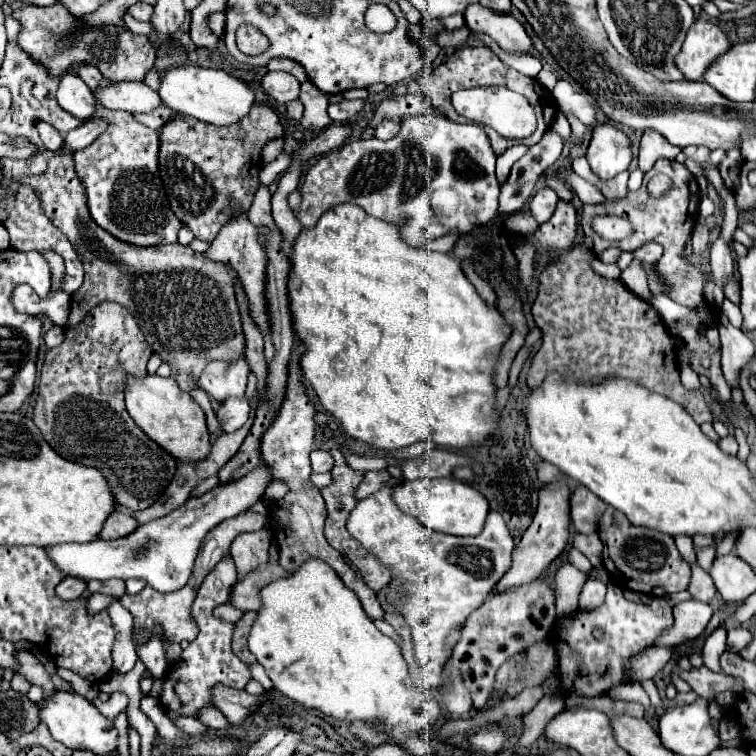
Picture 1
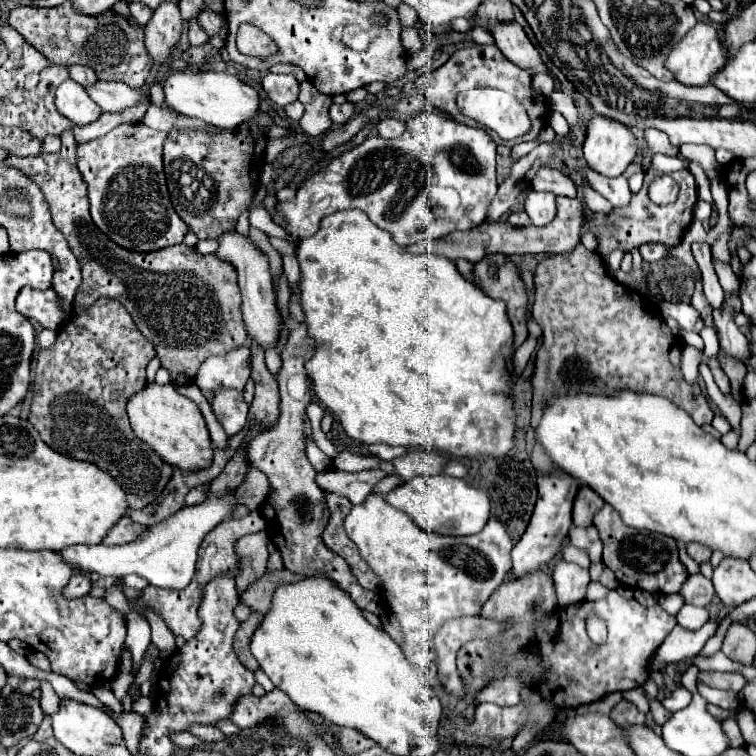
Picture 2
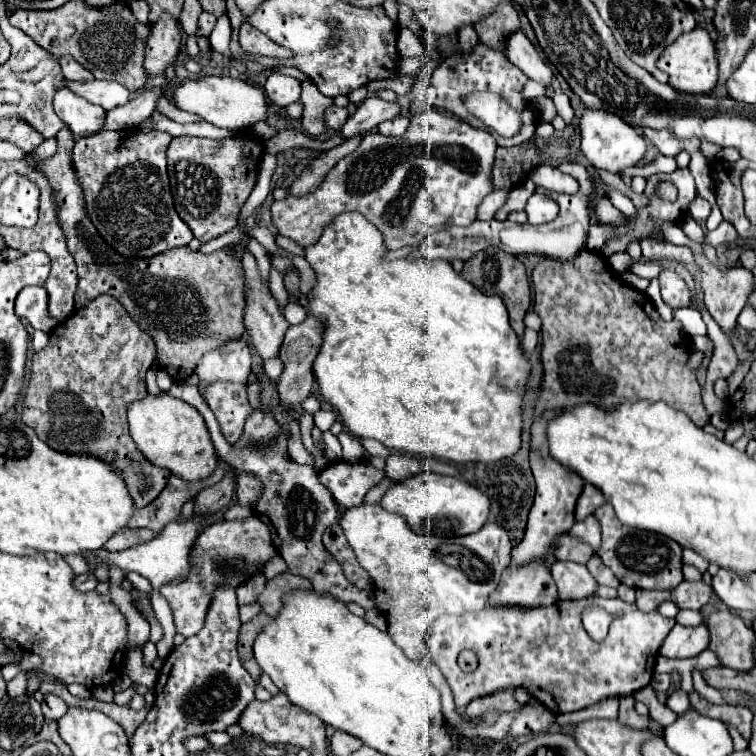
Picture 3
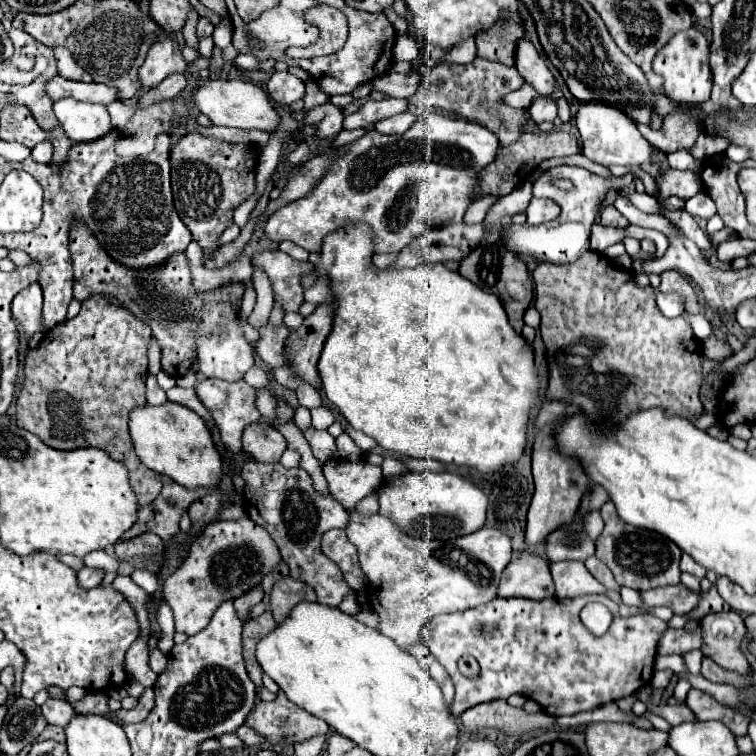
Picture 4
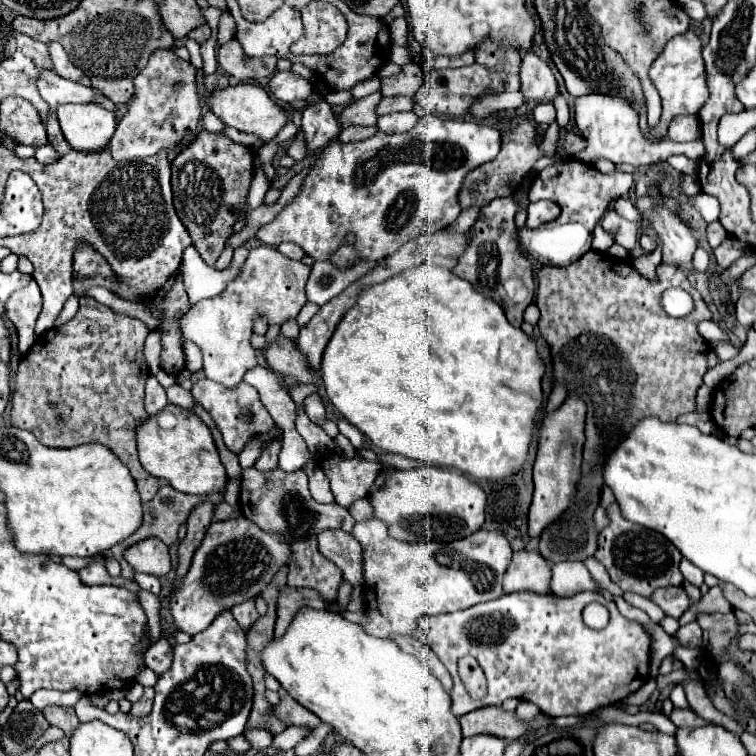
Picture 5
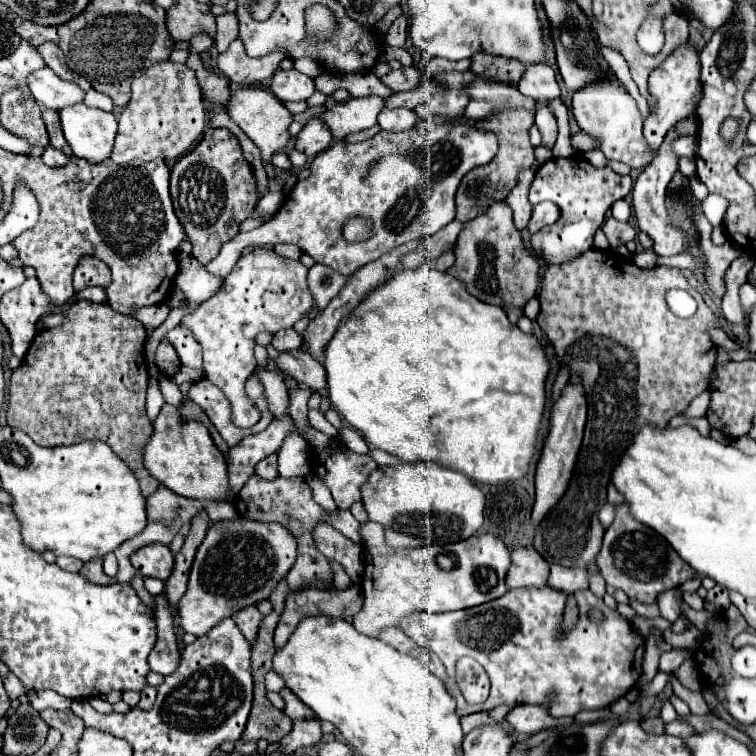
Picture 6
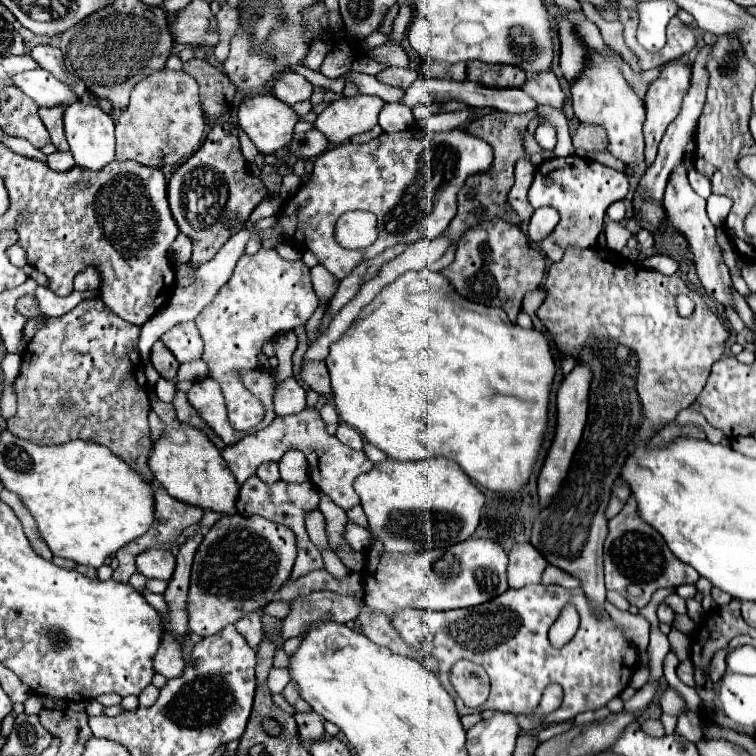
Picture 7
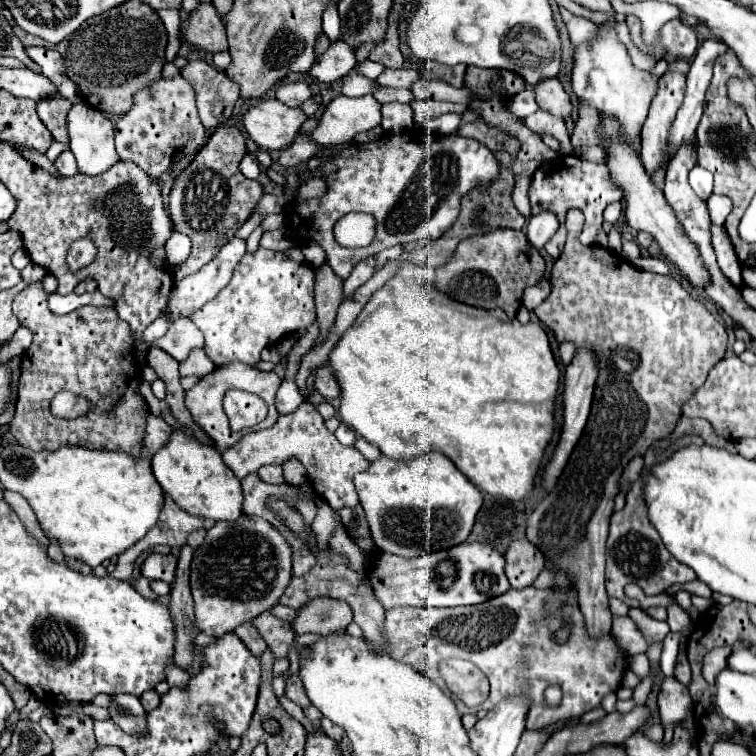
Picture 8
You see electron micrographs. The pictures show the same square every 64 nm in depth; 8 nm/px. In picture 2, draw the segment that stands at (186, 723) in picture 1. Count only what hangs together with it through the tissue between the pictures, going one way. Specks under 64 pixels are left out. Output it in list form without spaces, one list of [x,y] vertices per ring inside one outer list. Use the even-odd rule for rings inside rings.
[[[196,726],[196,728],[190,728],[192,734],[196,734],[198,738],[206,740],[206,742],[220,742],[220,740],[226,740],[226,736],[214,728],[214,726]]]

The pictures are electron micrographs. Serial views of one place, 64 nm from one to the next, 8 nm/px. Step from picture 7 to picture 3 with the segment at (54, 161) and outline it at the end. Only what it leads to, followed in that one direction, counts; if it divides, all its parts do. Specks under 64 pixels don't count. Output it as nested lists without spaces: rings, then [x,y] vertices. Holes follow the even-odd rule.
[[[46,138],[30,156],[36,158],[36,160],[46,160],[46,158],[50,158],[54,154],[56,154],[56,140],[54,138]]]

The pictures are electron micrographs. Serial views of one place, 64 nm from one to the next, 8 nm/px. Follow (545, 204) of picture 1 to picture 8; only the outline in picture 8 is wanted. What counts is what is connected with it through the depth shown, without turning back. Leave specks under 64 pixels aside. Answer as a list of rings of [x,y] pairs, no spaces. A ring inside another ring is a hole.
[[[540,212],[532,216],[526,224],[526,240],[536,250],[542,250],[544,244],[556,234],[556,230],[558,230],[556,216],[552,216],[552,212]]]

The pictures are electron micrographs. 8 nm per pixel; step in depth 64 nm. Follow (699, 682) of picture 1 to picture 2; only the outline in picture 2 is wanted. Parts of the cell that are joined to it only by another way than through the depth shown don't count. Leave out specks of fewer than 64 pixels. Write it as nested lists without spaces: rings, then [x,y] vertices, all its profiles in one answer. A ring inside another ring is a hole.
[[[700,672],[698,680],[702,680],[706,686],[732,690],[736,694],[746,686],[746,678],[740,672]]]

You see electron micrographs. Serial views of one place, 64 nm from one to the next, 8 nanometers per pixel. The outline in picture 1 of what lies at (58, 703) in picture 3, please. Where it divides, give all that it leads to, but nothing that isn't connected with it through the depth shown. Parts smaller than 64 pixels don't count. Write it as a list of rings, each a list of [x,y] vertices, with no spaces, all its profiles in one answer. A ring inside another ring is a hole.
[[[18,652],[18,662],[20,662],[20,674],[26,676],[32,684],[38,684],[42,690],[44,690],[44,698],[48,700],[56,688],[50,680],[50,674],[44,670],[44,666],[38,662],[38,658],[30,652]]]

